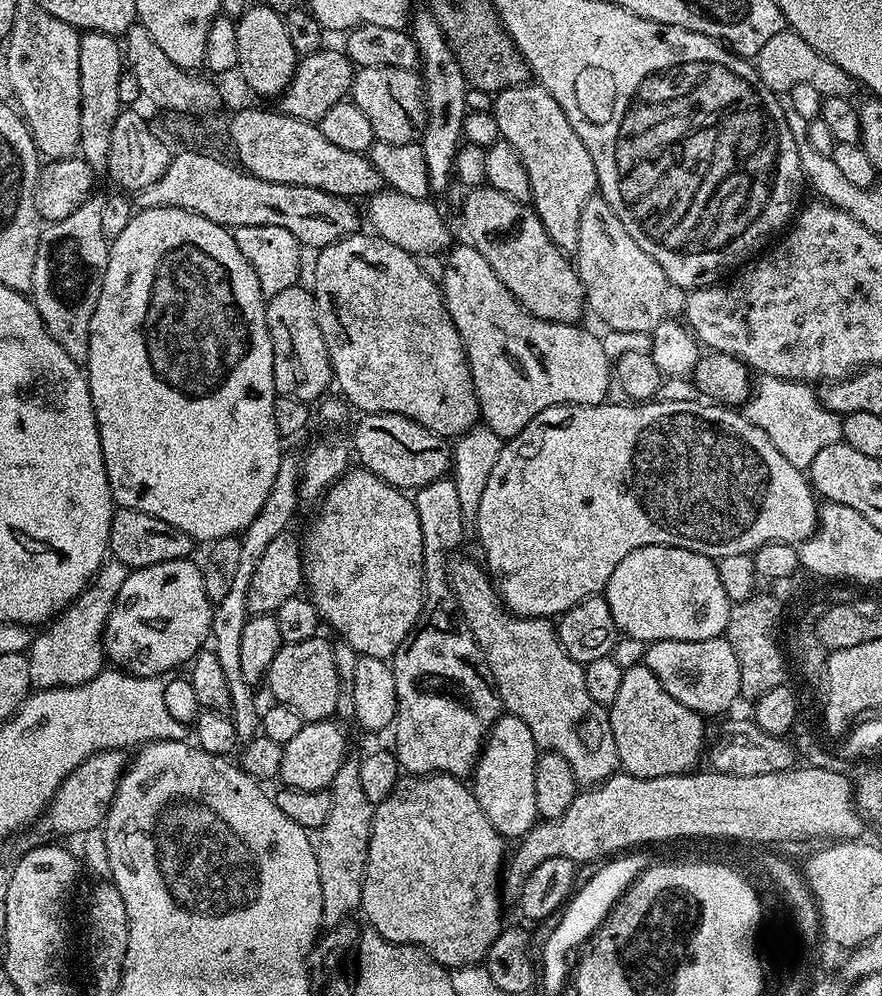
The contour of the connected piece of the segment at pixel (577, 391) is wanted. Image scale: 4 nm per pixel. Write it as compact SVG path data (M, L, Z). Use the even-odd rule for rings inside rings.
M467 242L449 247L444 262L444 305L464 343L481 421L501 438L511 438L542 410L559 404L603 404L608 400L610 361L599 335L580 328L579 323L559 324L531 316L498 282L490 262Z

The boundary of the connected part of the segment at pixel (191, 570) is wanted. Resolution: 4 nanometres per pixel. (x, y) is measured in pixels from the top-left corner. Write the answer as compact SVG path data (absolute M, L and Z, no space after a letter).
M191 559L187 560L171 560L170 562L158 562L154 566L149 568L138 568L129 571L128 577L122 584L122 590L119 591L117 596L117 603L113 606L112 612L109 614L108 623L104 628L103 635L103 646L105 657L109 661L112 660L117 669L123 670L125 672L130 672L134 676L158 676L163 677L164 672L166 674L175 673L176 667L179 664L187 665L189 662L195 660L196 653L201 651L205 647L206 641L209 639L210 633L212 631L212 610L213 603L209 600L206 594L206 586L204 585L204 573L202 571L201 565L199 563L192 564Z

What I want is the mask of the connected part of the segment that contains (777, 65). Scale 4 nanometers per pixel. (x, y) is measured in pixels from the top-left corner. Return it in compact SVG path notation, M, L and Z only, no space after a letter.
M785 30L774 34L774 38L770 38L766 42L766 46L762 46L762 50L758 50L758 54L754 57L756 72L762 78L762 82L770 91L777 94L786 94L794 86L798 86L798 82L807 82L810 86L814 86L814 90L818 90L820 96L843 96L851 97L852 91L858 88L855 78L850 74L846 74L846 70L842 70L842 66L838 66L834 62L830 62L830 58L826 58L818 50L814 50L814 46L810 46L810 42L806 42L806 38L802 38L797 32Z

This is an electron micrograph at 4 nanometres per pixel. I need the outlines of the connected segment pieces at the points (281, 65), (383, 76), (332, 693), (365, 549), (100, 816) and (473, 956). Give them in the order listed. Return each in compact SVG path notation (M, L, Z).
M263 2L253 3L236 21L238 30L238 76L252 92L260 96L279 97L296 73L298 57L281 13L270 10Z
M361 68L353 75L350 98L366 114L376 140L391 144L410 144L420 139L428 117L424 101L424 81L419 71L410 68Z
M319 635L306 642L283 644L270 662L266 685L272 691L271 699L277 704L290 706L306 722L327 720L335 710L338 695L338 672L334 666L332 644Z
M352 466L347 469L344 475L338 477L331 488L319 501L320 513L312 520L308 533L302 536L302 557L304 559L304 584L307 595L314 602L314 606L320 612L321 621L328 624L337 632L339 639L350 645L360 656L369 656L379 660L388 660L402 646L402 642L410 634L410 630L418 622L421 612L424 611L424 567L422 558L422 526L418 522L418 510L416 509L413 497L405 494L401 489L388 484L382 478L378 478L373 472L369 472L363 466Z
M109 750L106 752L96 752L90 758L84 759L62 782L62 786L56 792L56 797L48 803L43 816L40 817L38 827L44 832L57 832L60 836L72 836L75 832L77 834L83 834L101 827L104 819L108 816L112 799L116 797L120 777L124 775L124 769L126 767L126 756L124 760L124 754L120 750Z
M444 772L429 774L427 776L405 775L396 783L394 790L386 797L386 799L384 799L382 803L375 805L375 812L372 820L372 833L369 836L368 860L365 862L364 884L361 886L361 900L359 904L359 911L361 913L364 912L365 918L368 919L367 927L371 929L371 931L378 933L382 938L386 938L395 944L417 944L419 948L424 948L429 952L439 964L444 965L445 969L453 970L452 968L456 968L456 970L463 970L468 964L479 965L484 957L488 955L490 946L494 946L494 940L498 938L498 934L502 927L502 921L500 921L500 888L502 892L502 869L506 864L504 844L506 844L505 837L501 836L498 830L494 830L494 826L490 826L490 818L486 818L486 814L482 814L482 806L478 806L476 795L463 779L455 776L448 776Z

